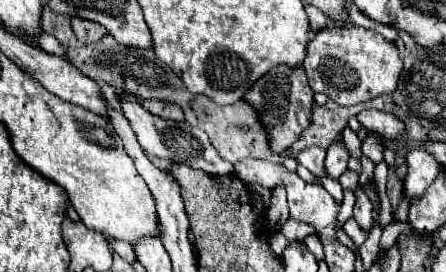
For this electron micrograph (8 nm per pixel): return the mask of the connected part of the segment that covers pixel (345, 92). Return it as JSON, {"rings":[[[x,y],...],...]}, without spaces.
{"rings":[[[346,23],[316,31],[306,49],[304,69],[312,91],[324,93],[338,105],[358,105],[396,89],[402,73],[402,59],[392,41],[356,23]]]}

